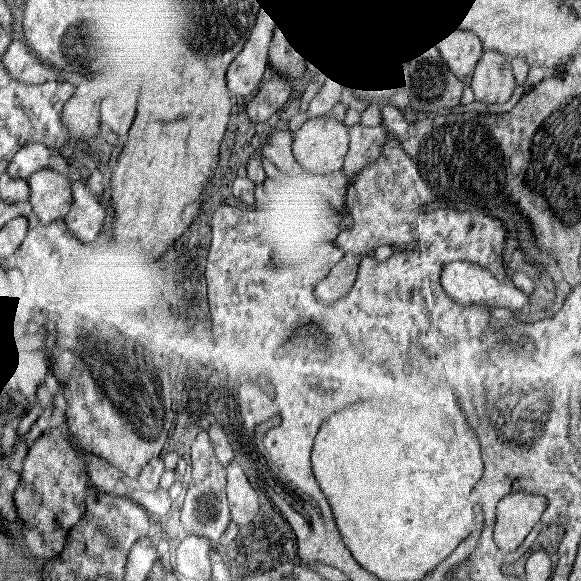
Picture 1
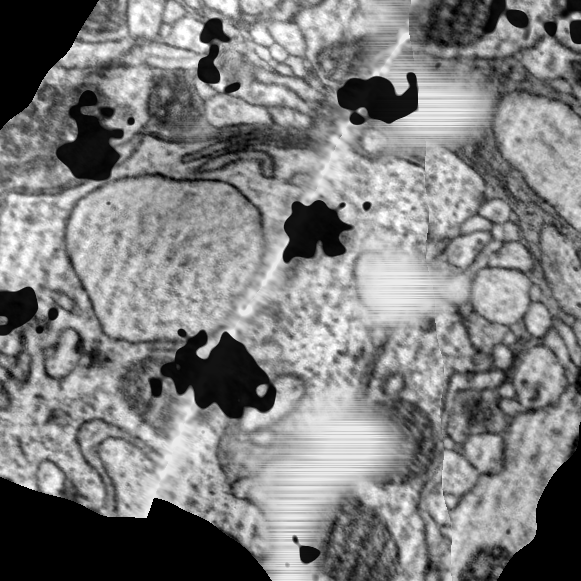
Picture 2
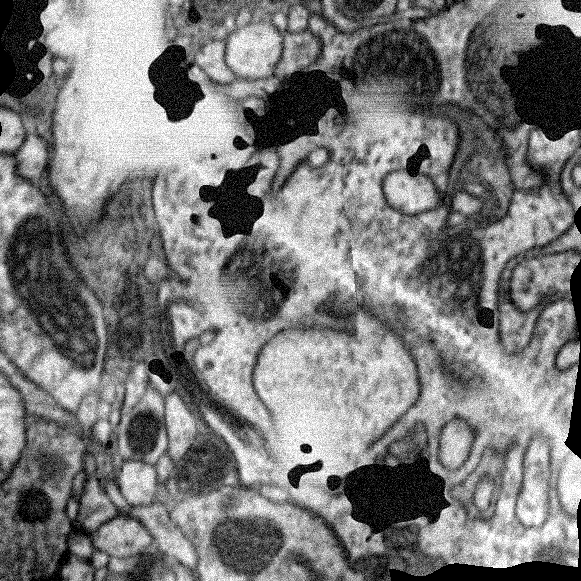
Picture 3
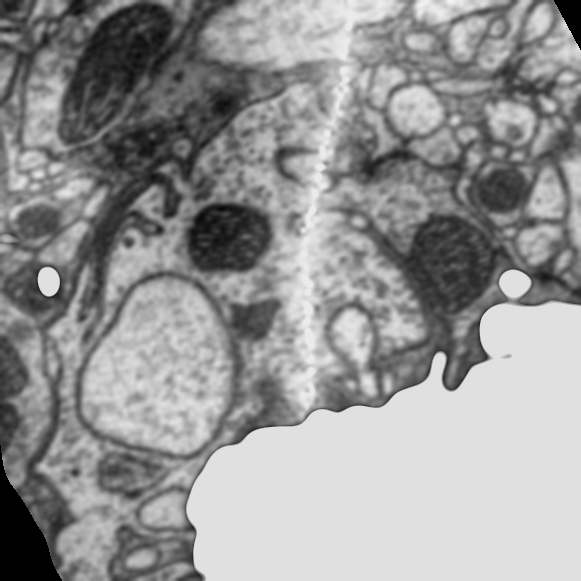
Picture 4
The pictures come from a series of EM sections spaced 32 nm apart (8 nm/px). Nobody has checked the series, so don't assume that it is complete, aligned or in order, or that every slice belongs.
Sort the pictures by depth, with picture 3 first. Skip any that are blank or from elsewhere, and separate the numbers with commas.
3, 4, 1, 2

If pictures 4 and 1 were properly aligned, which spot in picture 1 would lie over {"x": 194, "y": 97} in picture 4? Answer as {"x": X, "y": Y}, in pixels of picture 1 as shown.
{"x": 167, "y": 308}

